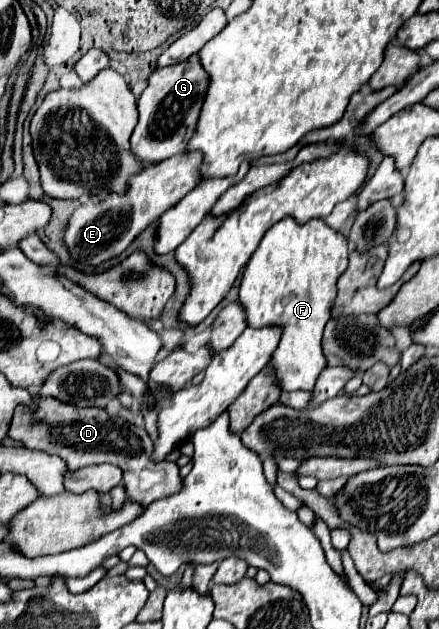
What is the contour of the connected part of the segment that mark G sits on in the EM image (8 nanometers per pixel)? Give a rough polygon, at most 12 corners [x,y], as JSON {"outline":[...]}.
{"outline":[[198,55],[156,69],[132,155],[156,165],[194,133],[208,75]]}

